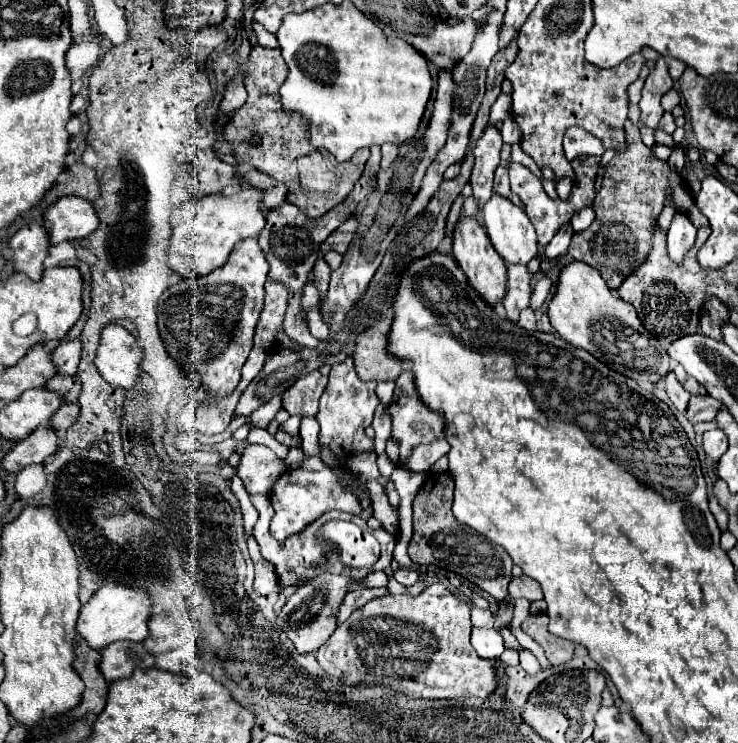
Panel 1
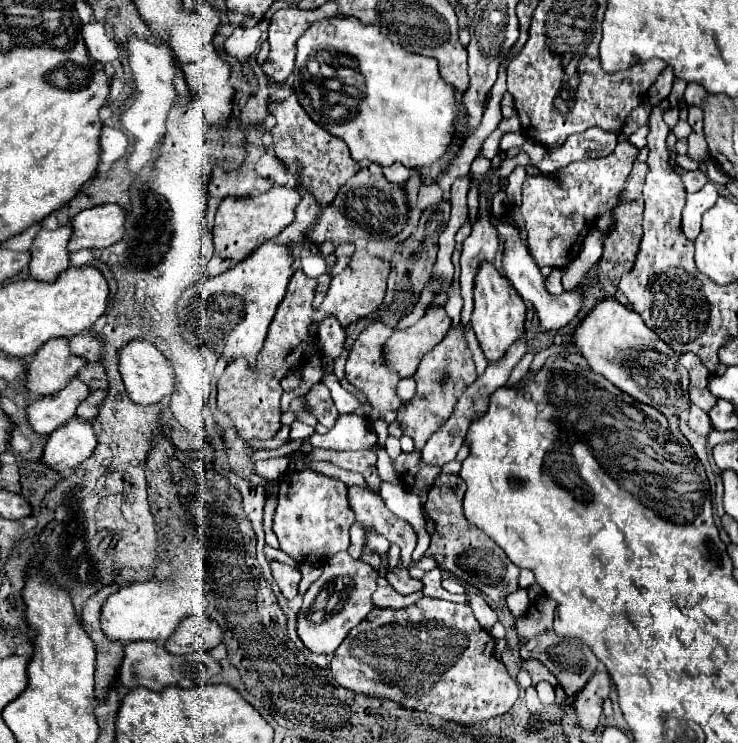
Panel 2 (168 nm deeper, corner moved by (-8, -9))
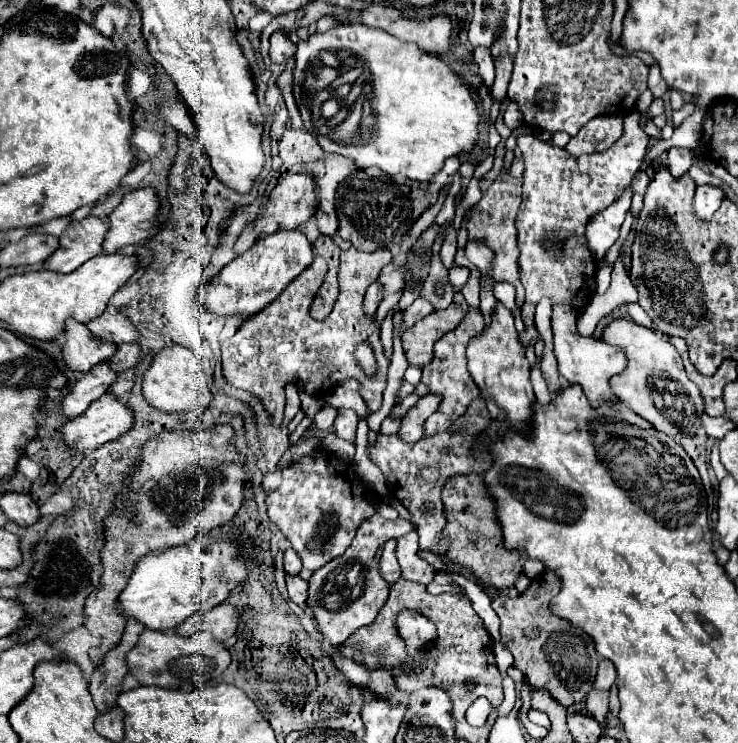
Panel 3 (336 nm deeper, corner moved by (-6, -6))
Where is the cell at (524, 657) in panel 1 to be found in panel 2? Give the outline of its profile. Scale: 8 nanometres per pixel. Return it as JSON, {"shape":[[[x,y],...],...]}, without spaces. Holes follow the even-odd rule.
{"shape":[[[539,682],[539,684],[537,684],[537,694],[539,694],[539,700],[541,700],[545,706],[555,702],[555,690],[553,690],[551,684],[547,684],[547,682]]]}

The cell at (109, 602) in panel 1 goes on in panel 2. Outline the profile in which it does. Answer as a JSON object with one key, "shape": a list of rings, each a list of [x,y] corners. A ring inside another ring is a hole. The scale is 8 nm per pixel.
{"shape":[[[199,578],[191,580],[149,580],[125,584],[115,596],[109,596],[101,612],[101,628],[109,640],[133,642],[151,640],[165,644],[165,640],[175,632],[179,622],[191,614],[203,614],[207,608],[203,582]]]}

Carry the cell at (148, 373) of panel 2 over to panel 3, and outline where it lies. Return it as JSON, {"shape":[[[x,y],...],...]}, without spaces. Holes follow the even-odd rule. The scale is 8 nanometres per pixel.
{"shape":[[[173,345],[173,347],[165,347],[153,355],[153,361],[143,375],[143,397],[155,409],[173,413],[173,411],[205,409],[211,401],[211,391],[201,373],[199,359],[189,349]]]}

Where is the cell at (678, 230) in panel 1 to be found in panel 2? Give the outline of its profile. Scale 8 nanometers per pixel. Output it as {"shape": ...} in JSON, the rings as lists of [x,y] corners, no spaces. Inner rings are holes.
{"shape":[[[707,182],[699,192],[687,194],[687,204],[683,210],[683,232],[689,240],[695,240],[701,232],[703,214],[717,202],[719,190],[713,182]]]}

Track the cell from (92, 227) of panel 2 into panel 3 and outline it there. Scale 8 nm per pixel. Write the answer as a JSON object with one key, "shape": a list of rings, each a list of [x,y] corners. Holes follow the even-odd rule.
{"shape":[[[135,189],[123,195],[121,203],[109,213],[109,227],[103,239],[103,251],[115,253],[123,245],[133,245],[149,237],[143,229],[145,223],[153,221],[159,203],[153,189]]]}

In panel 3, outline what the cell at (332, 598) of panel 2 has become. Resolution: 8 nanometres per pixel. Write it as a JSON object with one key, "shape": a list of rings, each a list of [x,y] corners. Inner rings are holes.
{"shape":[[[373,515],[361,523],[353,543],[343,555],[331,559],[327,565],[323,565],[311,575],[307,609],[309,613],[313,613],[315,627],[321,633],[321,637],[333,647],[341,645],[355,629],[369,625],[377,617],[377,611],[383,607],[389,595],[389,585],[379,575],[377,551],[389,539],[399,539],[409,531],[413,531],[413,525],[405,519],[391,521]]]}

